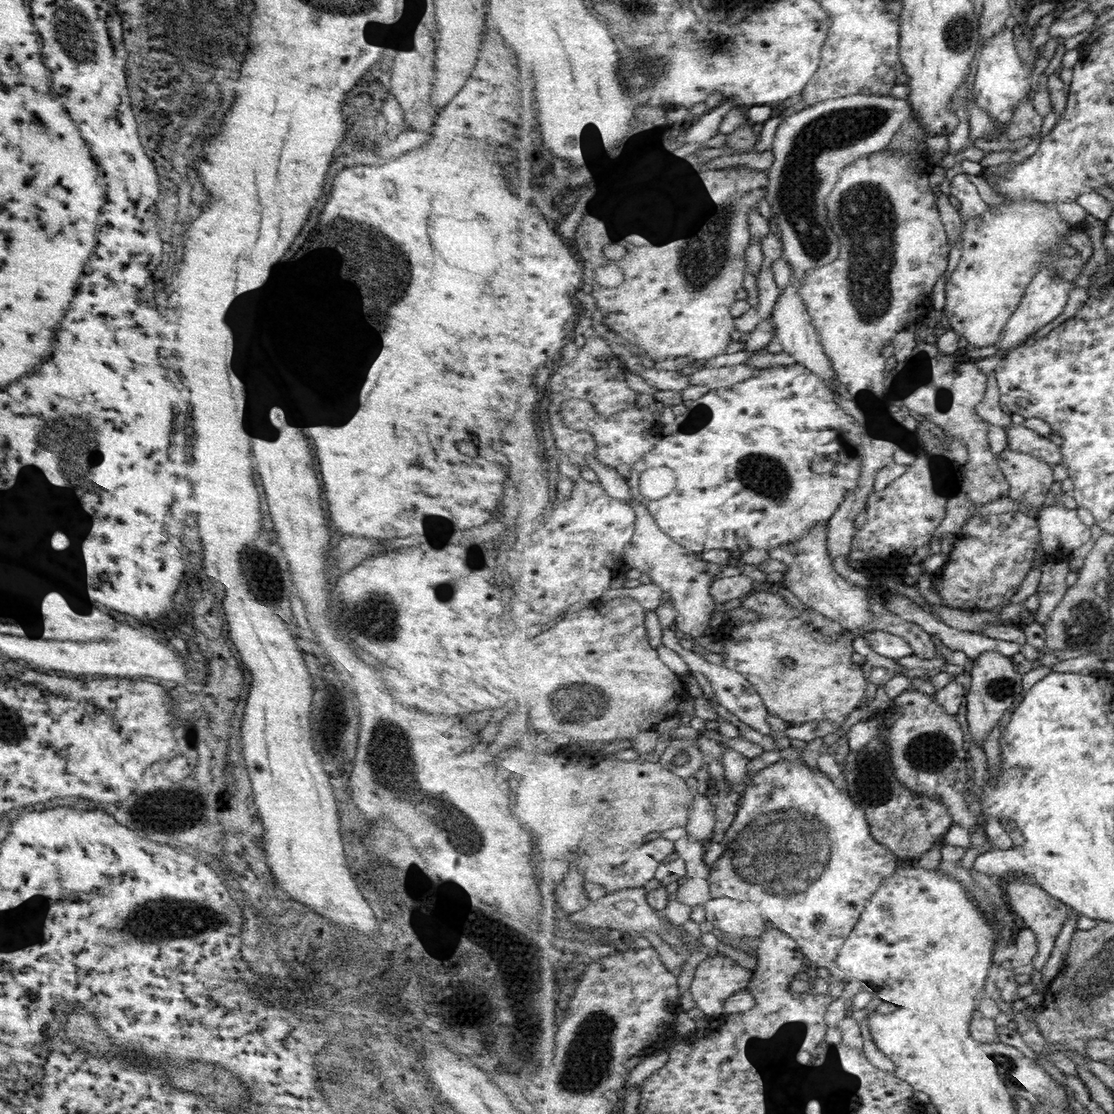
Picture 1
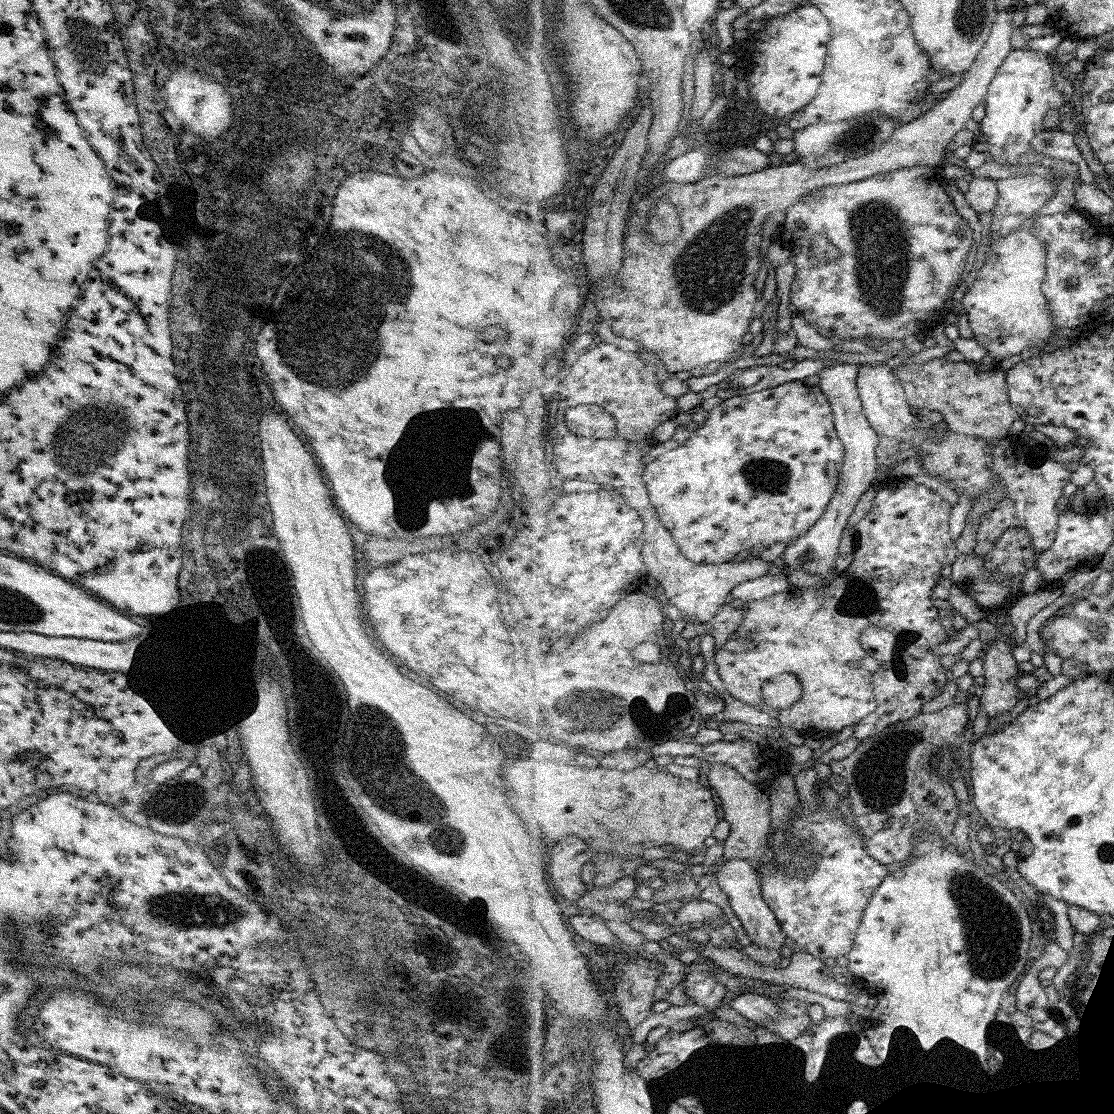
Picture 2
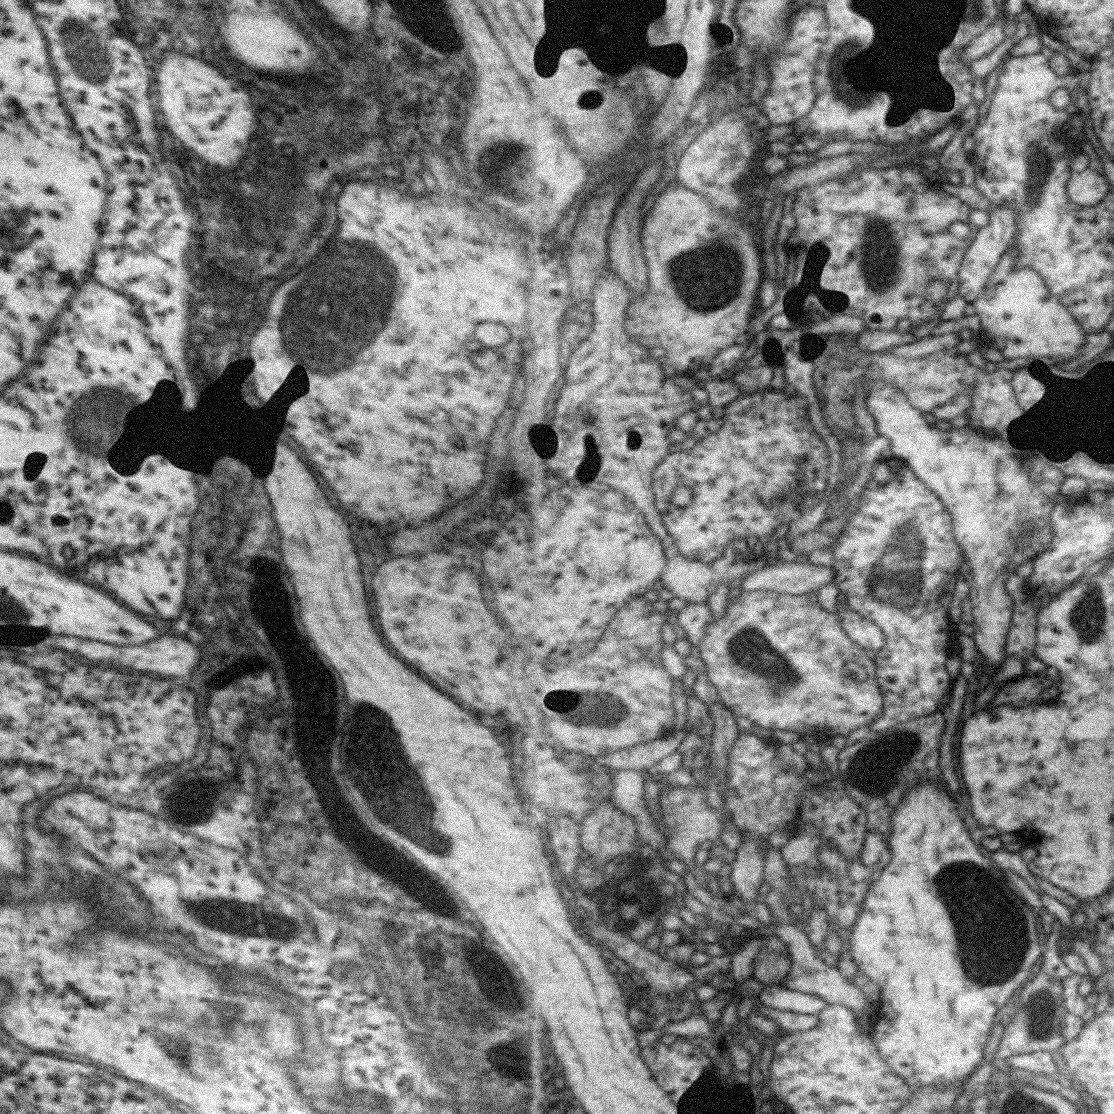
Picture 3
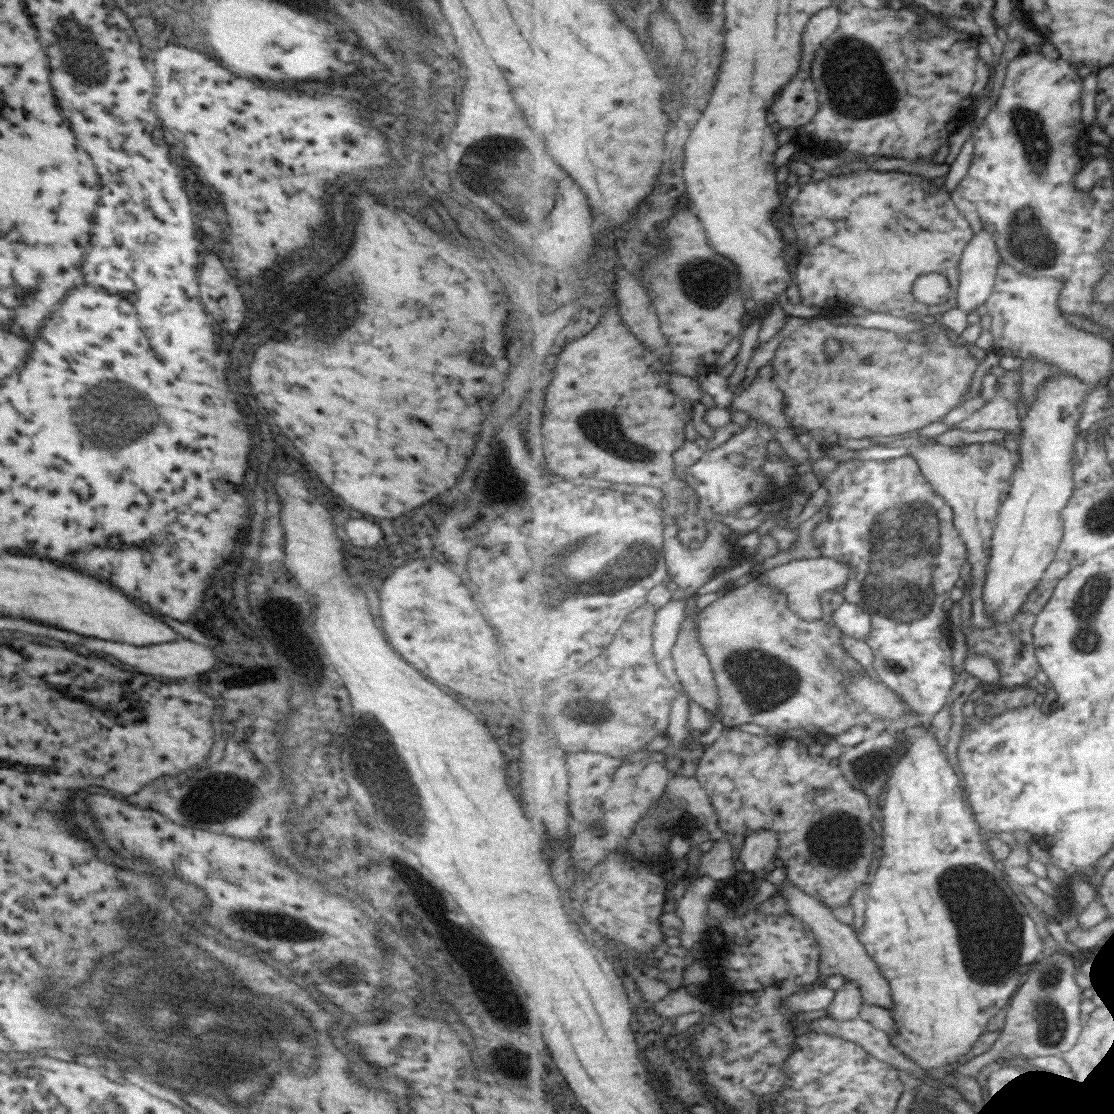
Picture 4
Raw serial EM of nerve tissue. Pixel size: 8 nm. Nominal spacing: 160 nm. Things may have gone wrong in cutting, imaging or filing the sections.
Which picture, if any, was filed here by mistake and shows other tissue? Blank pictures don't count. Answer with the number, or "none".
none

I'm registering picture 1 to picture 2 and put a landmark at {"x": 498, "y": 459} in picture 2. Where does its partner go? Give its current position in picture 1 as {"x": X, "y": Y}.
{"x": 487, "y": 452}

